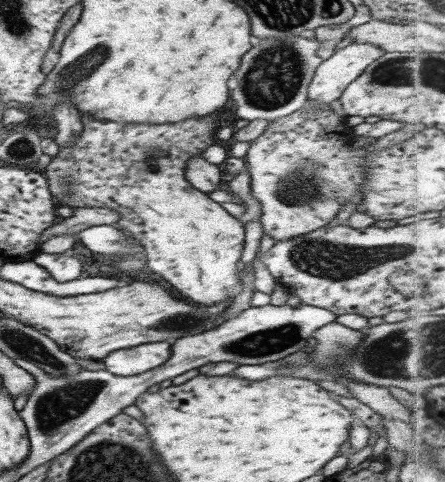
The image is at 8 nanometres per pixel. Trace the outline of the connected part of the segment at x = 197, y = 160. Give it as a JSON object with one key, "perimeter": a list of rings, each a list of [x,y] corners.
{"perimeter":[[[201,154],[191,156],[185,171],[184,178],[190,186],[204,194],[220,189],[225,180],[221,167],[208,163]]]}

